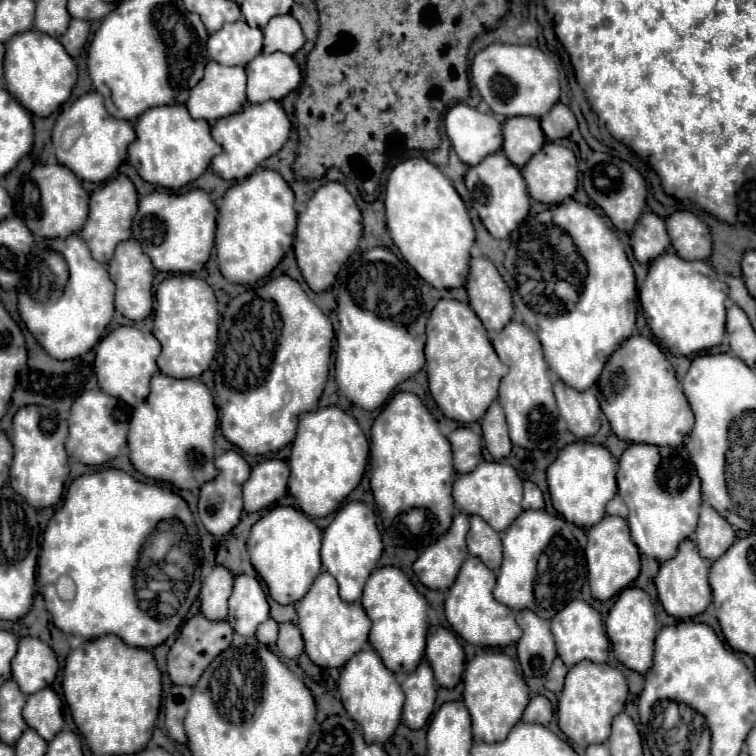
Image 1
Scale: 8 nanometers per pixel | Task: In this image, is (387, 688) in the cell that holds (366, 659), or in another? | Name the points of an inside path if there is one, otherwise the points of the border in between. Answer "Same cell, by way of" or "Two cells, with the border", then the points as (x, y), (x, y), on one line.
Same cell, by way of (373, 666), (384, 683)

